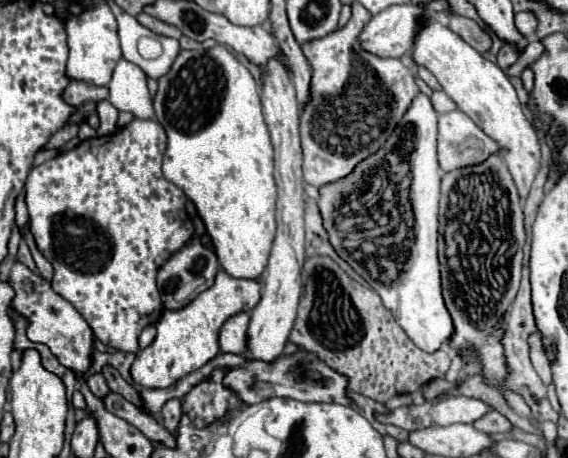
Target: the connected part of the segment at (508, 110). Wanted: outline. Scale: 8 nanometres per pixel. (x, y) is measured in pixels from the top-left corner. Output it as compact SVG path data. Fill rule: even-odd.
M433 17L423 21L423 27L415 39L413 59L417 65L427 67L439 81L441 89L457 103L457 109L463 111L501 147L499 155L505 159L521 199L527 197L531 183L541 169L541 145L533 125L523 115L523 107L517 99L517 93L501 67L493 61L479 55L471 45L467 45L459 35L449 27L443 27Z

